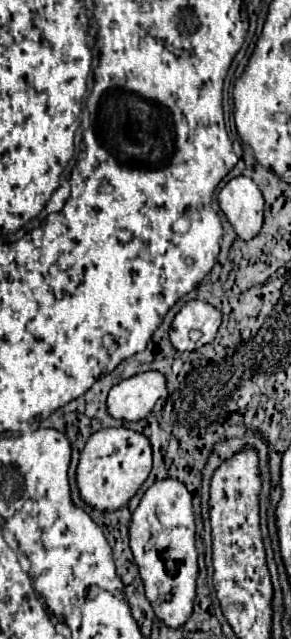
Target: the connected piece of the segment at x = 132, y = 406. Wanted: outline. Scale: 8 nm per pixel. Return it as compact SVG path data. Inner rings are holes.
M152 370L126 378L112 386L108 394L108 412L112 418L136 422L148 418L148 414L162 410L168 398L166 378Z

